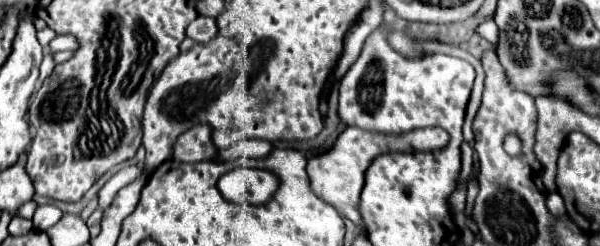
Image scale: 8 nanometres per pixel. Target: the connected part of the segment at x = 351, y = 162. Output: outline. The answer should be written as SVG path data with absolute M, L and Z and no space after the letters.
M345 128L341 136L337 138L333 150L329 150L323 156L315 156L307 162L307 174L311 180L311 190L325 202L337 208L337 212L343 218L349 218L351 222L361 222L361 216L357 212L359 194L363 188L365 170L369 164L387 152L433 152L437 148L445 148L449 142L449 134L443 128L423 128L423 130L411 130L407 134L389 136L383 132L369 132L363 128Z

